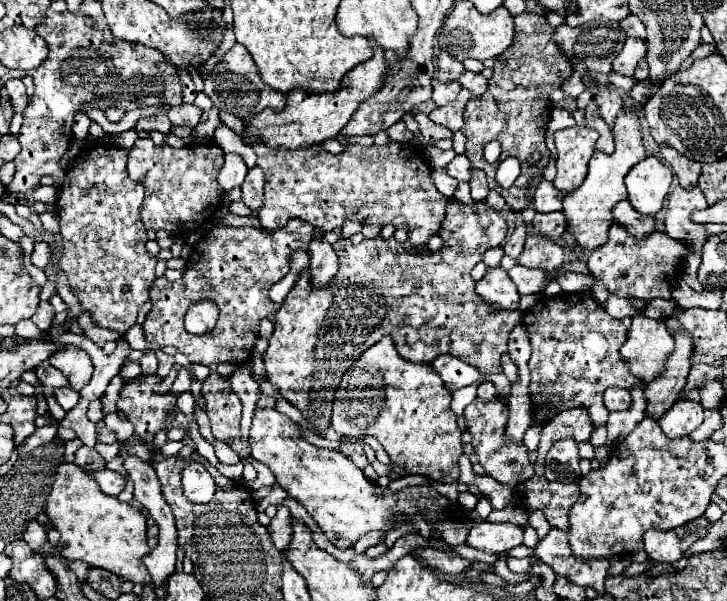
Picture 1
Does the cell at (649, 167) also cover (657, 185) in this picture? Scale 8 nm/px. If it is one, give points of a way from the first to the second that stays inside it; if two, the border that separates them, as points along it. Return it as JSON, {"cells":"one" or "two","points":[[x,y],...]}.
{"cells":"one","points":[[654,176]]}

